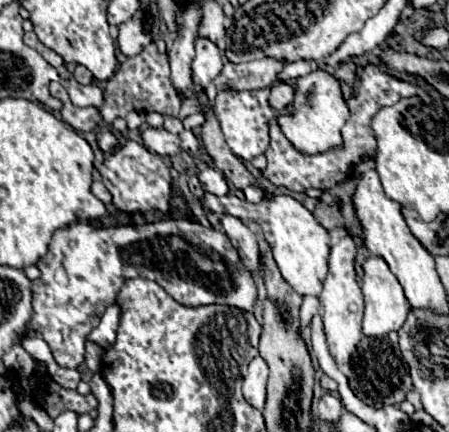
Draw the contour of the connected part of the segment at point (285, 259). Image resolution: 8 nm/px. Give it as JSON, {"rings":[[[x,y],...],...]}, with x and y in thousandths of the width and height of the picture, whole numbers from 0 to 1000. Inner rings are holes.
{"rings":[[[457,447],[448,465],[457,488],[474,488],[488,498],[523,498],[541,512],[572,512],[595,544],[595,563],[608,581],[608,595],[621,613],[630,646],[666,678],[666,683],[710,683],[719,669],[719,650],[728,637],[728,595],[733,595],[733,563],[737,549],[728,530],[653,456],[644,451],[608,451],[608,461],[586,461],[572,475],[528,461],[523,451],[483,456]]]}

